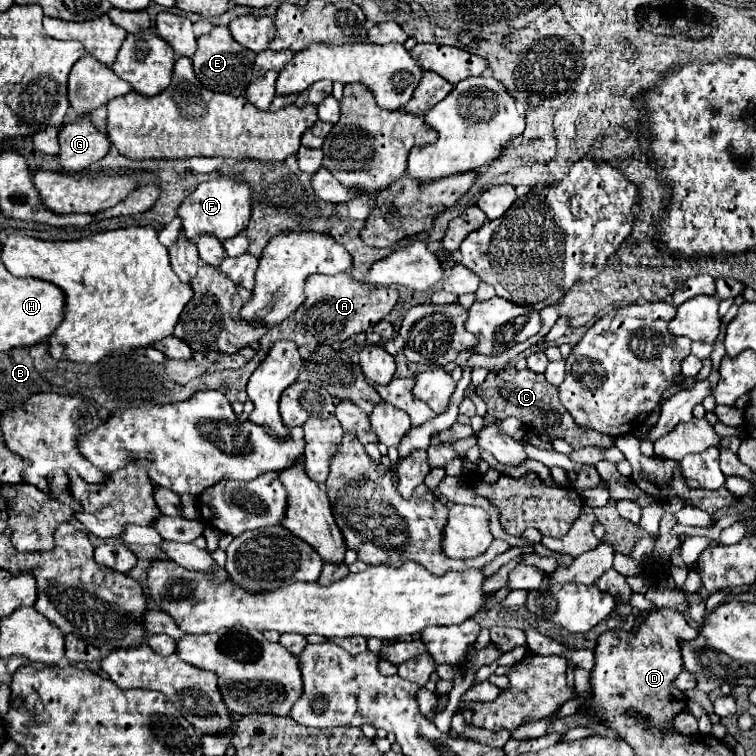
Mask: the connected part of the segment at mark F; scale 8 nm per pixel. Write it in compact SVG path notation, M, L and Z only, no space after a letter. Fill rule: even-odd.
M219 176L207 182L201 182L195 192L191 192L183 204L177 210L177 216L181 218L181 230L183 236L193 240L197 234L211 234L217 240L227 240L243 232L249 224L251 216L251 190L247 184L237 182L229 176Z

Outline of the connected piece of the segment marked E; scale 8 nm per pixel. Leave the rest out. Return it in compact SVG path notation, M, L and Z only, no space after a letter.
M215 26L209 34L203 34L197 38L197 52L191 60L193 60L195 76L205 88L213 92L225 92L231 96L243 96L245 88L251 82L255 54L243 48L241 44L237 44L227 26Z

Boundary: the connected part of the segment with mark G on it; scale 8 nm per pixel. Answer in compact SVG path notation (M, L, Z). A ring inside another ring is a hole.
M89 116L79 118L73 124L65 124L59 130L59 162L65 172L79 174L93 162L107 156L111 142L101 134Z

